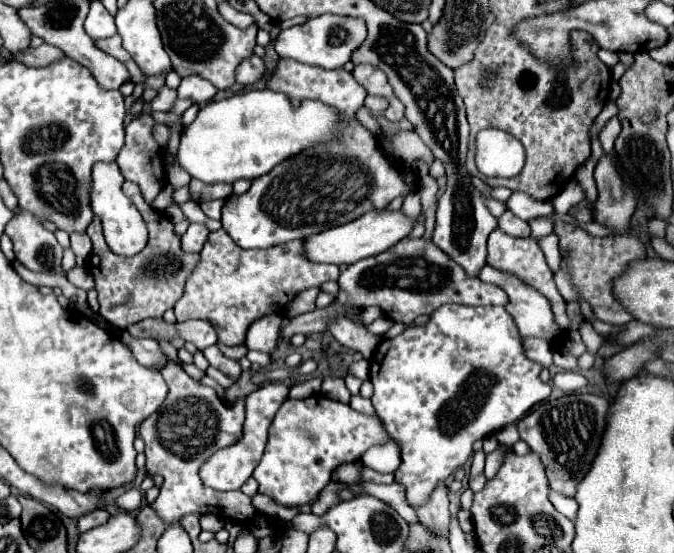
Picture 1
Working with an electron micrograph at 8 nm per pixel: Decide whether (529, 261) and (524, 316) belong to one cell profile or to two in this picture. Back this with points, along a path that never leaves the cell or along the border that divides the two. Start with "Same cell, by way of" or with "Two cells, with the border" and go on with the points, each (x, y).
Two cells, with the border (486, 265), (516, 276), (520, 281), (532, 286), (537, 292), (543, 294), (551, 303), (557, 328), (566, 332)

